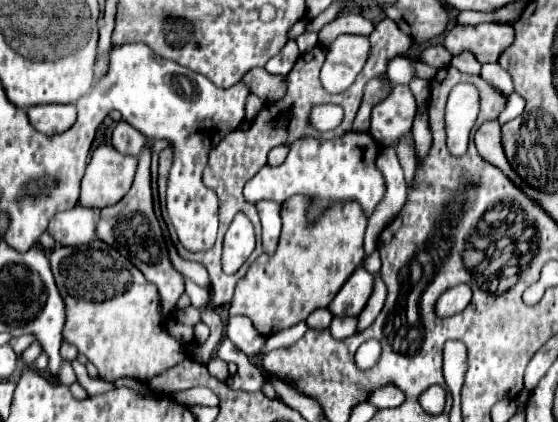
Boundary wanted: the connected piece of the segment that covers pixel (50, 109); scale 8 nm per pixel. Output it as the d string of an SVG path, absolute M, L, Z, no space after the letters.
M44 104L44 106L32 106L32 110L28 110L28 118L30 124L42 132L42 134L60 134L66 132L68 128L74 126L76 122L76 106L66 104Z

